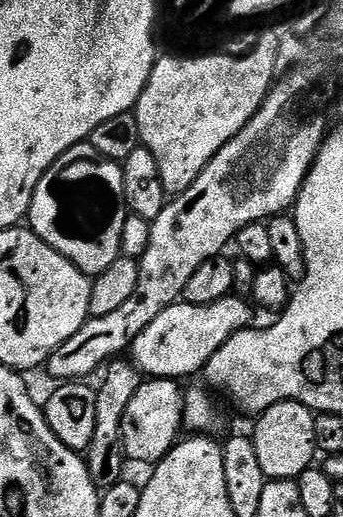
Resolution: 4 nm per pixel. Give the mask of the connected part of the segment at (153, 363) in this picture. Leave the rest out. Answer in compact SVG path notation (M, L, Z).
M228 296L213 304L193 304L182 300L174 302L165 308L165 312L161 312L161 316L157 316L157 320L153 320L153 324L149 324L149 328L145 328L145 332L141 332L141 336L133 339L129 347L130 357L146 375L153 378L184 380L198 370L200 373L213 352L217 352L221 344L229 340L229 336L252 325L252 303L235 297Z

